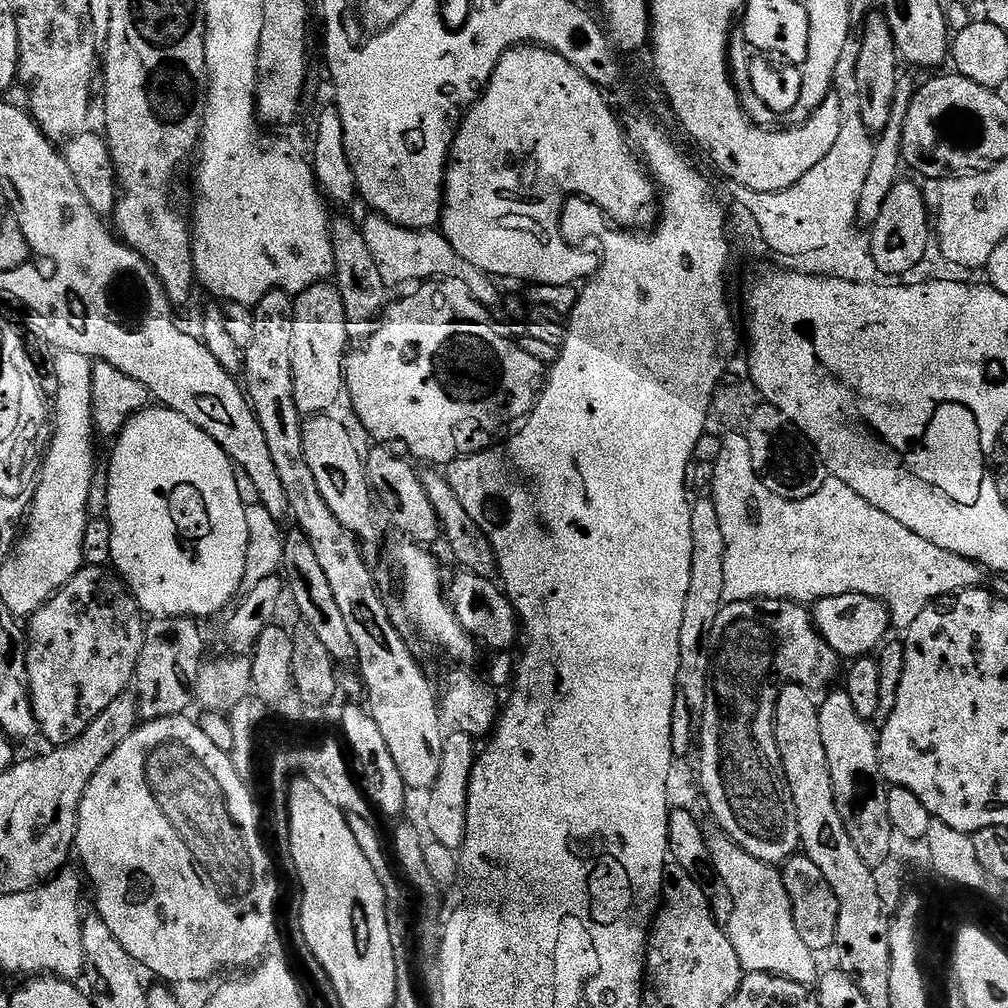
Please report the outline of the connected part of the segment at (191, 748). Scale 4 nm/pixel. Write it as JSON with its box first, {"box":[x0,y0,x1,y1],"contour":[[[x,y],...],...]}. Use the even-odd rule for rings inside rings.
{"box":[74,715,276,986],"contour":[[[182,715],[182,716],[167,716],[167,717],[166,717],[166,718],[158,718],[158,719],[157,719],[157,720],[149,720],[149,721],[147,721],[147,722],[144,722],[144,723],[141,723],[141,724],[140,724],[140,725],[137,725],[137,727],[136,727],[136,729],[135,729],[135,731],[133,731],[133,732],[132,732],[132,733],[131,733],[131,734],[130,734],[130,736],[129,736],[129,738],[126,738],[126,740],[125,740],[125,741],[124,741],[124,742],[122,742],[122,745],[120,745],[120,747],[116,747],[116,748],[115,748],[115,750],[114,750],[114,753],[113,753],[113,754],[110,754],[110,757],[108,757],[108,758],[106,758],[106,760],[105,760],[105,762],[104,762],[104,763],[103,763],[103,764],[102,764],[102,766],[100,766],[100,767],[99,767],[99,768],[98,768],[98,770],[96,770],[96,771],[95,771],[95,774],[94,774],[94,778],[90,778],[90,782],[89,782],[89,783],[88,783],[88,785],[87,785],[87,786],[86,786],[86,790],[85,790],[85,791],[84,791],[84,797],[83,797],[83,798],[82,798],[82,802],[81,802],[81,803],[80,803],[80,812],[79,812],[79,813],[78,813],[78,814],[77,814],[77,816],[76,816],[76,843],[75,843],[75,845],[74,845],[74,852],[75,852],[75,855],[76,855],[76,856],[77,856],[77,857],[78,857],[78,856],[79,856],[79,855],[80,855],[80,860],[81,860],[81,862],[82,862],[82,863],[84,863],[84,872],[85,872],[85,873],[84,873],[84,872],[83,872],[83,875],[84,875],[84,876],[85,876],[85,877],[86,877],[86,880],[87,880],[87,876],[86,876],[86,875],[88,875],[88,880],[89,880],[89,882],[90,882],[90,883],[92,883],[92,888],[93,888],[93,890],[94,890],[94,891],[96,891],[96,908],[95,908],[95,911],[96,911],[96,912],[97,912],[97,913],[98,913],[98,914],[99,914],[99,916],[100,916],[100,917],[101,917],[101,918],[102,918],[102,922],[106,922],[106,926],[110,926],[110,934],[114,934],[114,938],[118,938],[118,942],[122,942],[122,946],[123,946],[123,947],[124,947],[124,949],[125,949],[125,950],[126,950],[126,954],[130,954],[130,958],[131,958],[131,959],[132,959],[132,960],[134,960],[134,961],[136,961],[136,963],[137,963],[137,965],[139,965],[139,967],[140,967],[140,968],[141,968],[141,969],[144,969],[144,968],[149,968],[149,970],[150,970],[150,971],[152,971],[152,972],[153,972],[153,974],[154,974],[154,975],[156,975],[156,976],[161,976],[161,978],[162,978],[162,979],[164,979],[164,980],[161,980],[161,981],[164,981],[164,982],[167,982],[167,983],[168,983],[168,984],[169,984],[169,985],[172,985],[172,986],[173,986],[173,985],[174,985],[174,984],[176,984],[176,983],[178,983],[178,982],[181,982],[181,981],[188,981],[188,980],[198,980],[198,979],[204,979],[204,980],[209,980],[209,981],[211,981],[211,980],[212,980],[212,979],[213,979],[213,978],[215,978],[215,977],[214,977],[214,976],[216,976],[216,975],[218,975],[218,974],[219,974],[219,972],[220,972],[220,971],[222,971],[222,970],[223,970],[223,968],[240,968],[240,967],[242,967],[242,966],[243,966],[243,964],[252,964],[252,963],[253,963],[253,964],[252,964],[252,965],[255,965],[255,964],[256,964],[256,963],[257,963],[257,961],[259,961],[259,960],[260,960],[260,959],[261,959],[261,957],[263,957],[263,956],[264,956],[264,955],[265,955],[265,953],[267,953],[267,952],[268,952],[268,951],[269,951],[269,949],[271,949],[271,948],[268,948],[268,947],[270,947],[270,946],[271,946],[271,944],[272,944],[272,935],[274,935],[274,934],[275,934],[275,932],[276,932],[276,880],[275,880],[275,878],[274,878],[274,877],[272,877],[272,872],[271,872],[271,870],[270,870],[270,869],[268,869],[268,856],[267,856],[267,854],[266,854],[266,853],[264,853],[264,848],[263,848],[263,846],[262,846],[262,845],[260,845],[260,832],[259,832],[259,830],[258,830],[258,829],[256,829],[256,804],[255,804],[255,802],[254,802],[254,801],[252,801],[252,796],[251,796],[251,794],[250,794],[250,793],[248,793],[248,788],[247,788],[247,786],[246,786],[246,785],[244,785],[244,780],[243,780],[243,778],[245,778],[245,777],[244,777],[244,776],[243,776],[243,775],[241,775],[241,773],[240,773],[240,772],[239,772],[239,771],[237,771],[237,770],[236,770],[236,768],[235,768],[235,766],[234,766],[234,765],[233,765],[233,764],[232,764],[232,762],[231,762],[231,758],[230,758],[230,756],[229,756],[229,753],[227,753],[227,752],[223,752],[223,751],[222,751],[222,750],[218,750],[218,746],[214,746],[214,742],[210,742],[210,738],[206,738],[206,734],[205,734],[205,733],[204,733],[204,729],[203,729],[203,727],[201,727],[201,725],[200,725],[200,724],[199,724],[199,723],[197,723],[197,721],[196,721],[196,724],[195,724],[195,722],[194,722],[194,721],[192,721],[192,720],[188,720],[188,719],[189,719],[189,717],[188,717],[188,716],[187,716],[187,715]]]}

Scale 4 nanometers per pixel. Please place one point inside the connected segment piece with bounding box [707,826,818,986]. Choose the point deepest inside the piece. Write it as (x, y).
(762, 929)

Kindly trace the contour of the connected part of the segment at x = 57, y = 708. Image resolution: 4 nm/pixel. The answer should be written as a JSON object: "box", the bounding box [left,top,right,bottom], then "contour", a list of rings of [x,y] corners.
{"box":[26,566,146,746],"contour":[[[85,566],[60,587],[59,592],[43,604],[39,610],[33,612],[26,624],[26,647],[28,649],[28,690],[32,694],[32,709],[36,715],[36,726],[39,735],[45,736],[52,743],[52,746],[63,746],[71,744],[73,740],[79,738],[88,727],[98,718],[98,714],[102,714],[102,710],[106,710],[106,706],[110,706],[110,702],[114,702],[114,698],[125,695],[129,691],[130,685],[133,683],[136,675],[136,667],[138,666],[138,658],[142,654],[142,646],[144,645],[144,629],[146,627],[146,616],[142,611],[136,597],[128,591],[128,585],[120,579],[115,571],[104,568],[91,568]]]}

